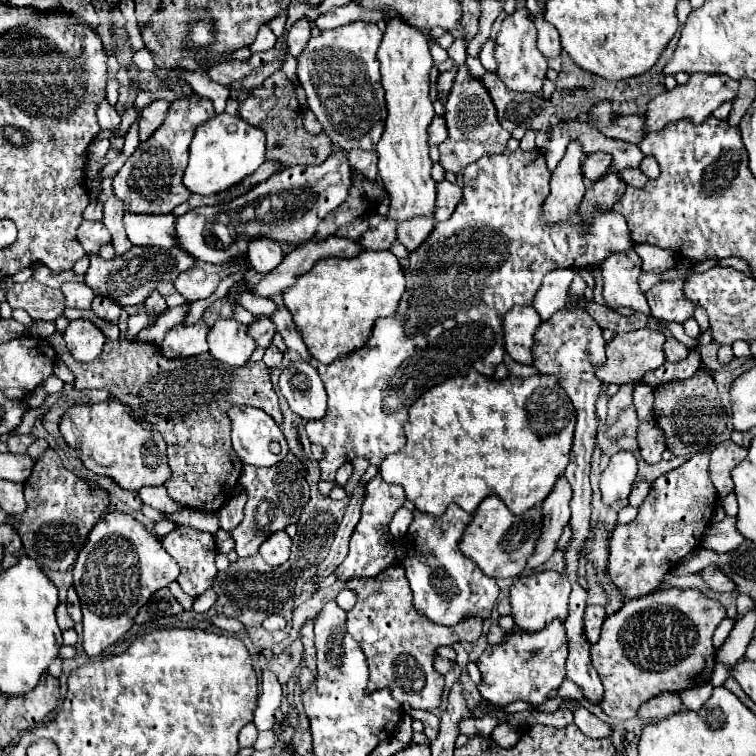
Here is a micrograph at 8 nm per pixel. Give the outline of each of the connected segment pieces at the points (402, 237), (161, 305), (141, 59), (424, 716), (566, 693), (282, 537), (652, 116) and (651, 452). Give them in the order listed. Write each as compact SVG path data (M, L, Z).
M406 220L406 224L398 224L398 228L396 228L398 242L402 242L408 252L414 252L414 248L418 248L418 244L422 244L422 240L426 240L426 236L434 228L434 224L436 224L436 220Z
M154 290L154 292L146 298L146 302L144 302L144 304L146 304L146 308L156 310L158 314L160 314L160 312L164 312L164 310L168 308L168 306L166 306L166 300L160 296L160 292L158 292L158 290Z
M147 49L136 51L133 55L132 61L140 70L152 72L154 69L153 58Z
M410 709L406 712L411 718L417 718L424 723L423 732L430 740L434 740L440 732L440 718L432 712L424 710Z
M562 684L560 690L558 690L558 694L560 694L562 698L576 698L576 700L582 700L582 698L584 698L582 688L578 688L578 686L574 686L574 684Z
M284 530L274 532L262 544L262 558L266 560L266 564L278 566L278 564L282 564L282 562L288 560L290 548L292 548L292 538Z
M694 74L690 76L690 80L686 84L678 84L672 90L662 92L660 96L656 96L650 104L648 104L648 112L646 112L646 132L656 132L658 128L664 128L668 122L674 122L678 118L690 118L694 122L702 122L706 120L720 104L724 102L732 102L738 94L738 86L740 82L726 76L726 74Z
M656 420L640 422L640 426L638 426L638 446L640 446L640 456L648 464L656 464L660 460L662 452L666 450L666 442L664 442L664 432L656 424Z

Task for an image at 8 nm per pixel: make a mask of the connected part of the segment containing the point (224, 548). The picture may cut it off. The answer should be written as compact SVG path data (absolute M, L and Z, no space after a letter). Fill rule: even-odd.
M220 529L215 533L214 537L219 553L228 554L230 550L234 549L235 542L229 532Z

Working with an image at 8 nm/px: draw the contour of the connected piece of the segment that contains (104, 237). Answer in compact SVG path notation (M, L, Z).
M84 220L80 226L78 226L78 234L76 234L78 242L82 244L82 248L86 250L86 254L96 254L100 246L108 244L110 242L110 232L108 228L104 226L104 222L90 222L90 220Z

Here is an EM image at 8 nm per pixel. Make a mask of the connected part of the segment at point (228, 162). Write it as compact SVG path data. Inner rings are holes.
M222 112L202 124L202 128L198 128L198 132L194 134L194 140L190 144L190 162L184 172L184 184L186 188L190 188L190 192L202 196L218 194L256 172L264 160L266 134L260 128L250 126L240 116Z

